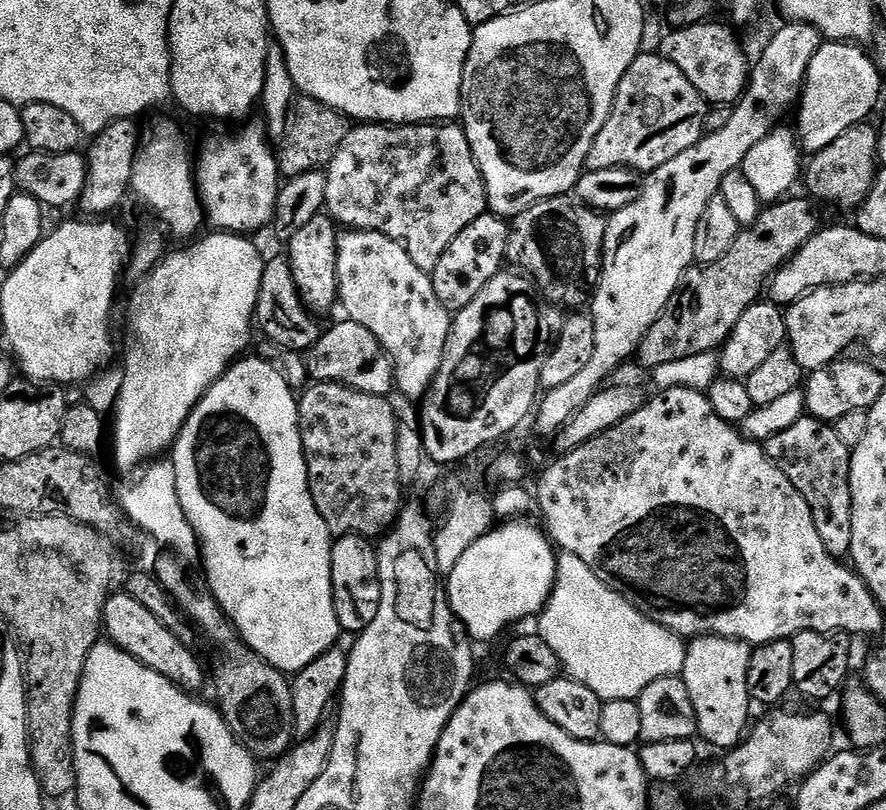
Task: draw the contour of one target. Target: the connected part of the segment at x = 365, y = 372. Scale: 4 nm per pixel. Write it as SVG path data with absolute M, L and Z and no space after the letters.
M347 318L341 319L341 324L336 324L332 329L321 331L320 337L316 339L316 345L308 349L306 353L306 363L308 374L313 381L326 384L344 384L348 388L353 388L366 394L375 396L391 397L394 392L394 373L392 371L392 361L382 350L378 338L366 330L366 326L358 326L358 322Z

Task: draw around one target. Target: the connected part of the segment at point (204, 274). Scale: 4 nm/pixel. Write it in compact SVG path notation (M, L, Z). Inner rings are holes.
M219 230L209 233L189 243L189 248L181 252L169 251L137 283L140 285L128 300L128 341L124 344L123 376L114 407L116 421L112 424L112 456L124 472L139 469L171 449L196 403L222 373L245 355L244 347L252 336L252 328L254 332L265 257L260 257L259 250L248 241L251 239L247 235Z

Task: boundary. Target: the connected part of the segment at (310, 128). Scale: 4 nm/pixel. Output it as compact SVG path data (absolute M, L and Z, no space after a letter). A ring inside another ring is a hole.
M301 95L292 106L292 113L286 122L286 130L278 137L281 177L291 178L307 172L327 169L328 163L334 158L338 146L342 146L349 130L349 121L339 112L314 98Z

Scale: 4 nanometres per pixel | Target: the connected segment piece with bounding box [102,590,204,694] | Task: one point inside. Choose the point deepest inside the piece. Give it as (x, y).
(127, 624)

